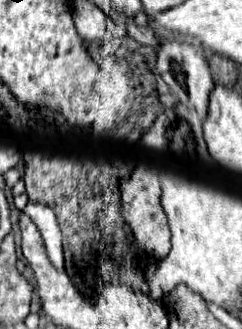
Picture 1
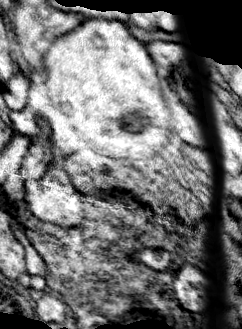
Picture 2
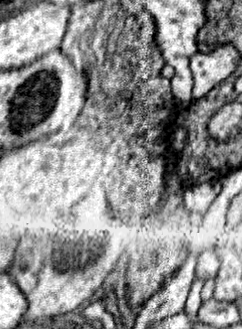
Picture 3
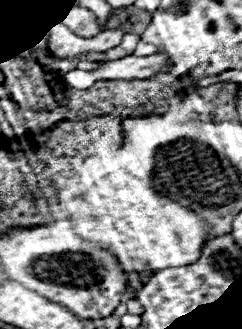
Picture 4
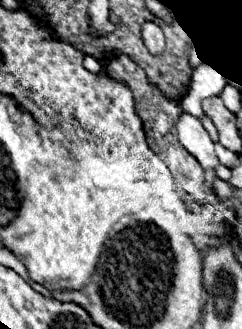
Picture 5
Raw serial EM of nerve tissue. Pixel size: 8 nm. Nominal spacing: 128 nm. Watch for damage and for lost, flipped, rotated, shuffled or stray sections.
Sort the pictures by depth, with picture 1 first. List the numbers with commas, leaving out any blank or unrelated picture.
1, 2, 3, 4, 5

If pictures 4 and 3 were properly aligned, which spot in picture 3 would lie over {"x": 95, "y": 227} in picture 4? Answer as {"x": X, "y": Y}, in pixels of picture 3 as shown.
{"x": 64, "y": 131}

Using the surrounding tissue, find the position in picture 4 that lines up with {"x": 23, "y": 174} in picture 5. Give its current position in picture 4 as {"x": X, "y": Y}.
{"x": 63, "y": 246}

